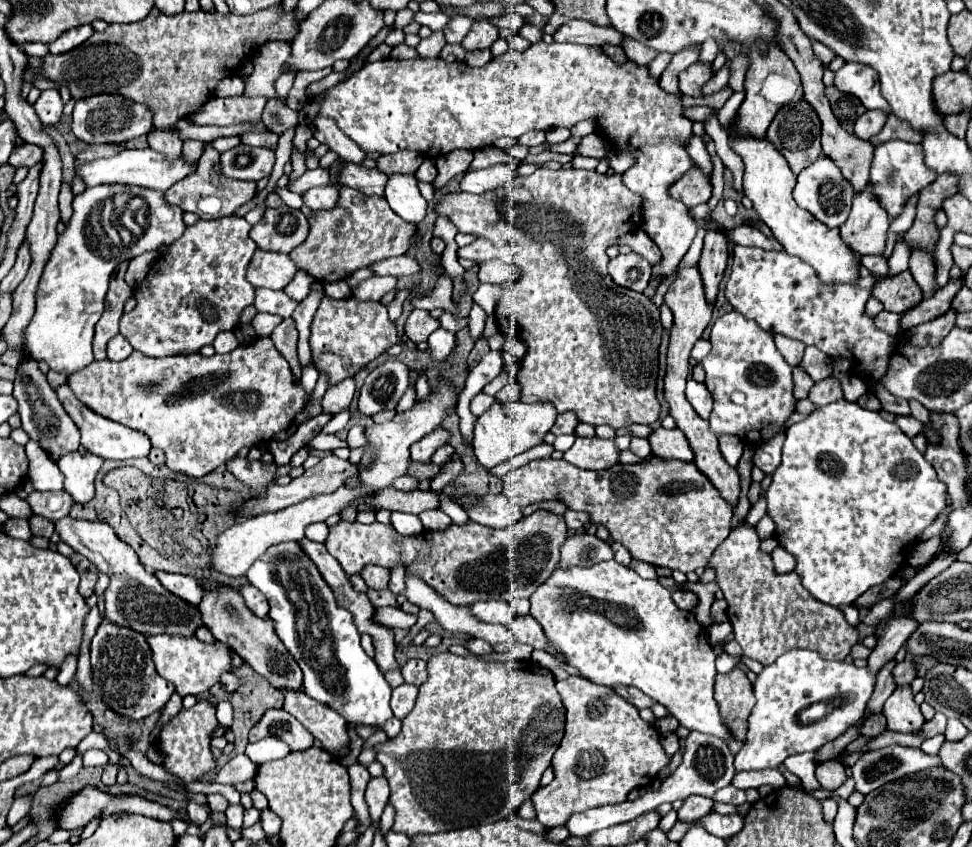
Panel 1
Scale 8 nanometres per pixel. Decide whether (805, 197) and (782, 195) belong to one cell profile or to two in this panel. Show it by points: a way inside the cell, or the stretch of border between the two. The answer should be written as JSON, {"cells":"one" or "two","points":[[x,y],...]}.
{"cells":"two","points":[[797,176],[797,183],[793,190],[796,203],[803,210],[814,215],[818,221],[828,225],[828,227],[840,228]]}

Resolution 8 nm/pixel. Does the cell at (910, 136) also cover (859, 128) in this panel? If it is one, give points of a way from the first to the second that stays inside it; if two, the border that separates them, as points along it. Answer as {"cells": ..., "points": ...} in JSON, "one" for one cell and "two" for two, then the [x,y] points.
{"cells":"two","points":[[869,141],[870,137],[877,135],[884,128],[887,118],[890,118],[890,114]]}

